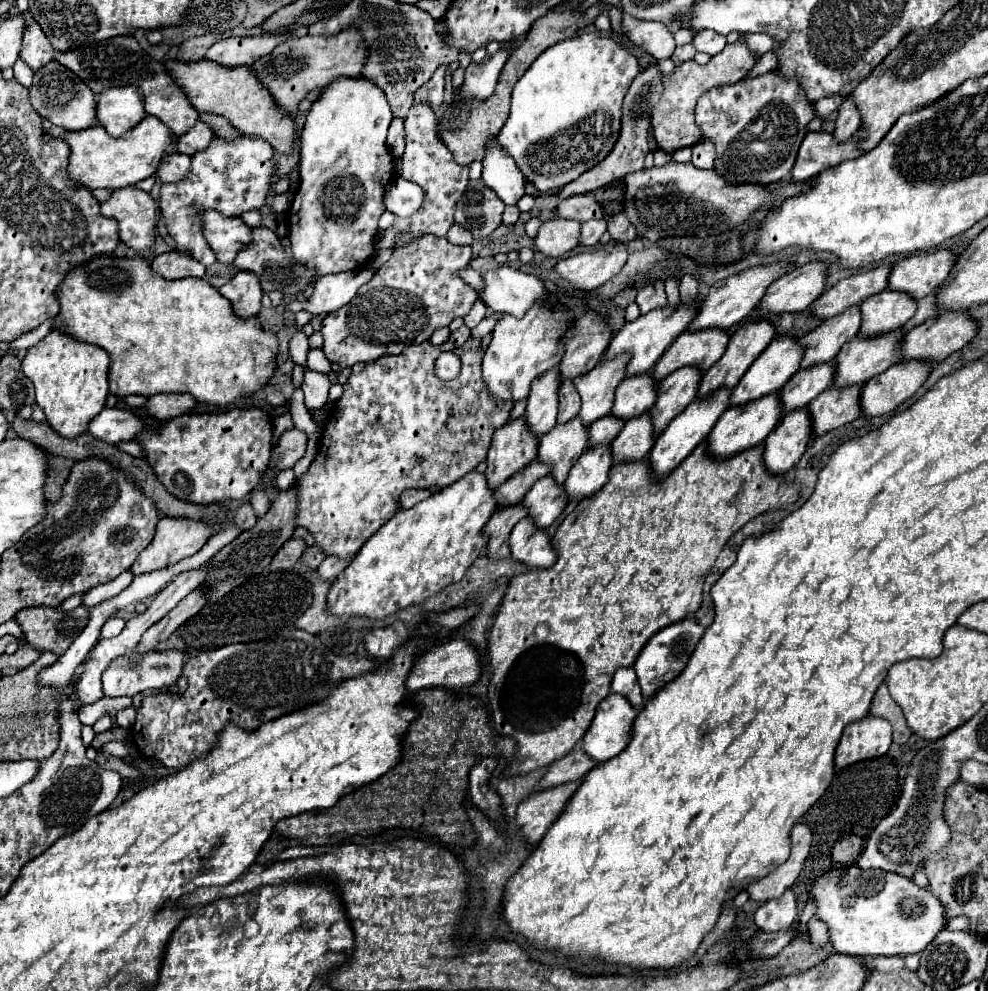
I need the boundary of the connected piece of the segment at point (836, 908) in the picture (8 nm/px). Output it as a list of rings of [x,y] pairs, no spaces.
[[[857,865],[829,869],[811,883],[809,901],[815,905],[815,917],[829,927],[833,951],[847,955],[905,957],[919,953],[945,925],[937,897],[911,879],[881,869],[861,869]]]

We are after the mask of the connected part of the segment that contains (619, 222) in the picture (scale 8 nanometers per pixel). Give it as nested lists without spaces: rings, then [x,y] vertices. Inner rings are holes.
[[[625,213],[609,217],[607,219],[607,231],[611,233],[611,239],[619,241],[619,243],[629,243],[637,237],[637,233],[635,233],[633,225],[629,223],[629,219],[625,217]]]

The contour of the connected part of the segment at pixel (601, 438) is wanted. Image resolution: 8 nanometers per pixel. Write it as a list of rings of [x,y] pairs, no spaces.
[[[601,417],[597,419],[591,427],[589,427],[589,441],[587,441],[587,449],[593,449],[597,445],[609,445],[609,441],[613,441],[613,437],[617,437],[617,433],[623,429],[621,421],[613,421],[613,417]]]

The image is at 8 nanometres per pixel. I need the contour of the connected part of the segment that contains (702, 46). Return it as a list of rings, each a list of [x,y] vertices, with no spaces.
[[[707,29],[707,31],[699,31],[699,33],[695,35],[693,45],[695,45],[697,51],[703,51],[703,53],[709,53],[709,55],[715,55],[717,51],[721,51],[721,49],[727,45],[727,41],[725,41],[723,35],[719,35],[719,33]]]

